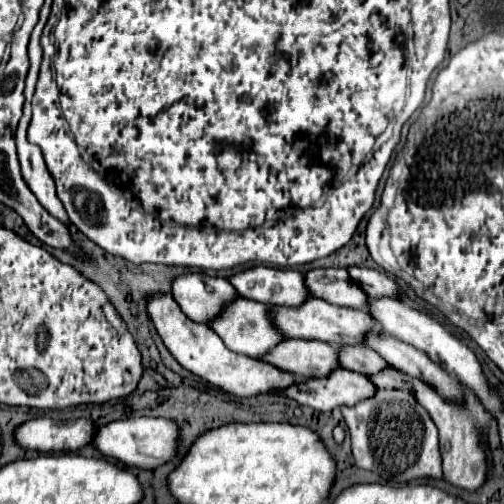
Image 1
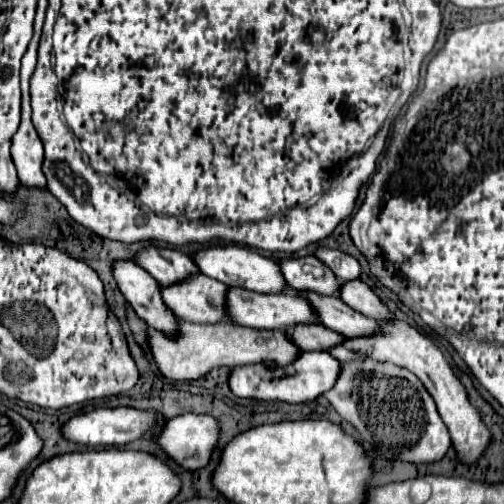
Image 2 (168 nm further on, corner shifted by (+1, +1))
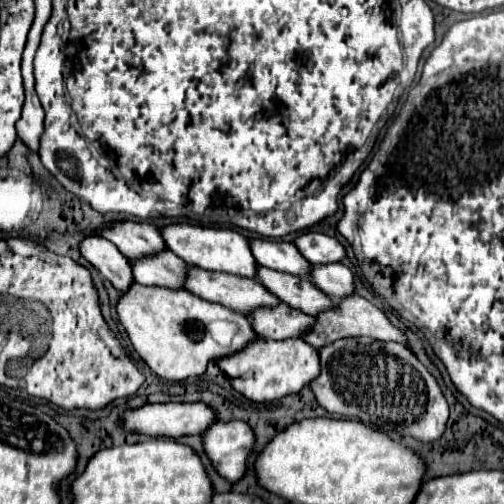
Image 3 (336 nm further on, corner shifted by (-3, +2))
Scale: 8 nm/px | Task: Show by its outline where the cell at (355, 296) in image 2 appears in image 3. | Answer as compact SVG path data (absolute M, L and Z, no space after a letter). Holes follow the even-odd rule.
M342 263L314 265L310 279L314 281L314 285L318 285L318 289L328 293L328 297L342 299L354 295L354 275Z

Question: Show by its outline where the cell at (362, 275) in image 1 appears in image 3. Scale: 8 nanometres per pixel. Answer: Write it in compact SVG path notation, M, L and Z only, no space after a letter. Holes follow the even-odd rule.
M310 231L306 235L300 235L296 239L296 247L312 265L330 265L346 257L346 249L338 243L338 239L324 233Z

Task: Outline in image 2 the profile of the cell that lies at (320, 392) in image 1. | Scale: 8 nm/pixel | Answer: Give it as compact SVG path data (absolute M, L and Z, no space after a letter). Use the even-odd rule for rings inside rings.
M300 352L290 366L262 366L248 364L232 368L228 384L234 396L254 398L254 400L282 400L290 404L302 404L316 400L320 394L330 390L340 374L340 364L328 352Z

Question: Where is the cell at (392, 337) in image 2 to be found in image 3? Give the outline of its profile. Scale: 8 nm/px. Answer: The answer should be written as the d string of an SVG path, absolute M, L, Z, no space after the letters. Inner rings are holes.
M360 295L338 299L338 309L320 313L314 329L310 333L306 333L306 343L314 345L316 349L322 349L338 339L348 339L348 337L370 337L374 341L382 341L382 343L390 341L390 343L400 343L404 347L408 347L408 343L410 343L404 329L392 325L392 321L388 319L388 315L382 309L378 309L376 305L372 305L370 301L366 301Z

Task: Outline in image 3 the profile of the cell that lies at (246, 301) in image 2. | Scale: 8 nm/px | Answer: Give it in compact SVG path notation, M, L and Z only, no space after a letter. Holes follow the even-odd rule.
M188 267L186 289L210 303L218 303L246 317L250 317L258 307L280 305L280 299L260 281L230 277L228 273L206 273L198 267Z

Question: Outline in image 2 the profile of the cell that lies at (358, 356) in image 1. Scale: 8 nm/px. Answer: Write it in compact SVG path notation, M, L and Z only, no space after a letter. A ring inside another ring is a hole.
M318 324L318 326L294 326L286 336L298 346L298 350L328 350L330 346L346 340L342 334Z

